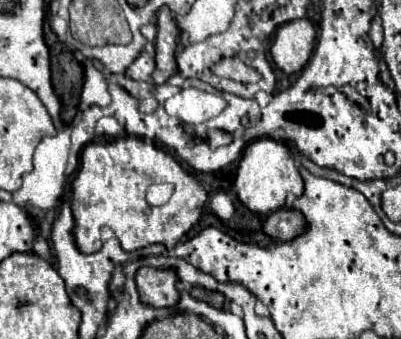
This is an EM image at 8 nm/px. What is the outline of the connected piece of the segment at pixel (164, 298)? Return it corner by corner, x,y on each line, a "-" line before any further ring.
142,266
136,272
136,286
140,300
152,308
172,308
178,302
178,290
174,288
176,274
172,270
156,270

